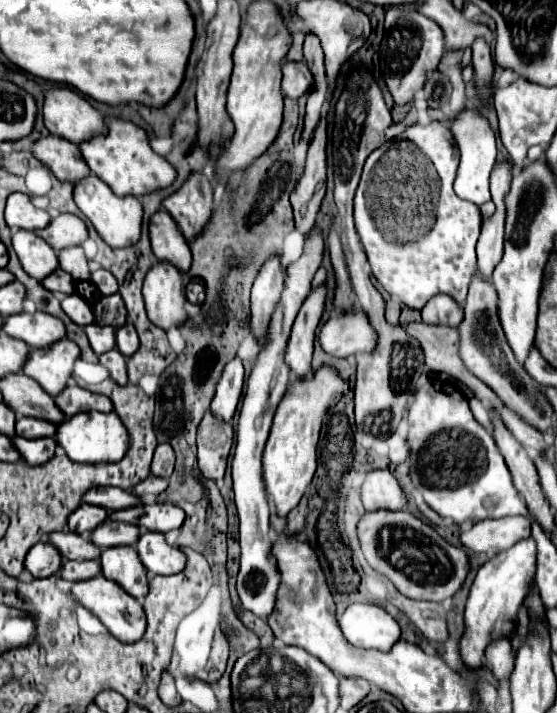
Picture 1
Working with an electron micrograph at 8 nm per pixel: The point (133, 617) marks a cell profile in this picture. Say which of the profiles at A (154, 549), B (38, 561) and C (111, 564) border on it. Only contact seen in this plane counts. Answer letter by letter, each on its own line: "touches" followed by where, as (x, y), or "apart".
A: apart
B: apart
C: touches (121, 588)

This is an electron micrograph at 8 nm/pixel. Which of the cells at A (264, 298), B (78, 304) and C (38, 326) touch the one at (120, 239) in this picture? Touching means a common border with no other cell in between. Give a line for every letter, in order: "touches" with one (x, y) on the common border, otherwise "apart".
A: apart
B: apart
C: apart

